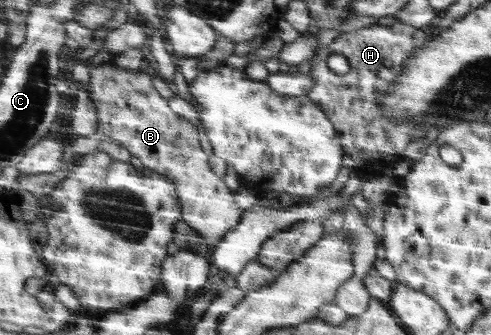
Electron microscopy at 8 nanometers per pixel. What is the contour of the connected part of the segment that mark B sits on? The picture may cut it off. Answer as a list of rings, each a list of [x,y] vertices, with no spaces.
[[[113,62],[101,64],[97,68],[93,67],[89,90],[91,90],[90,97],[96,108],[98,130],[101,130],[101,135],[105,134],[107,138],[115,140],[117,144],[128,150],[138,165],[149,168],[151,171],[155,170],[157,174],[171,179],[181,201],[183,222],[195,229],[211,247],[220,245],[224,241],[225,234],[237,226],[239,218],[241,218],[241,210],[233,200],[231,189],[223,184],[223,180],[219,176],[215,176],[211,172],[211,168],[207,164],[207,154],[203,154],[203,148],[199,146],[199,136],[197,136],[197,130],[193,128],[193,124],[169,110],[167,100],[155,92],[155,88],[151,84],[151,76],[143,74],[141,70],[123,68]]]

